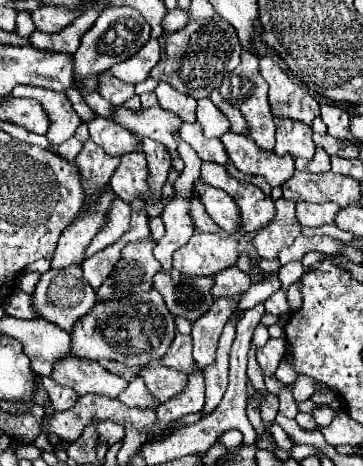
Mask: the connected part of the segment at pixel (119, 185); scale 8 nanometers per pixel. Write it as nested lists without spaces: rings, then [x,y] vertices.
[[[135,151],[121,157],[121,163],[117,171],[111,175],[109,185],[125,203],[133,203],[135,199],[147,201],[151,193],[147,179],[149,179],[147,159],[143,151]]]

